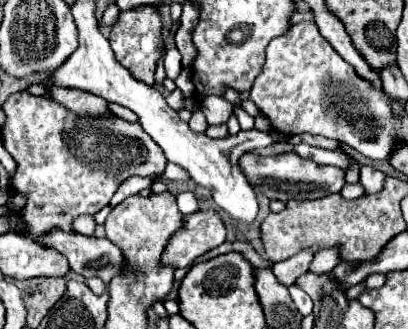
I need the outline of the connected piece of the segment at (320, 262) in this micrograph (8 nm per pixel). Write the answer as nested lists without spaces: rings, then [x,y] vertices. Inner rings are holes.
[[[327,249],[327,251],[319,251],[313,261],[311,261],[311,267],[309,271],[311,273],[329,273],[335,265],[339,263],[339,255],[335,253],[335,249]]]

